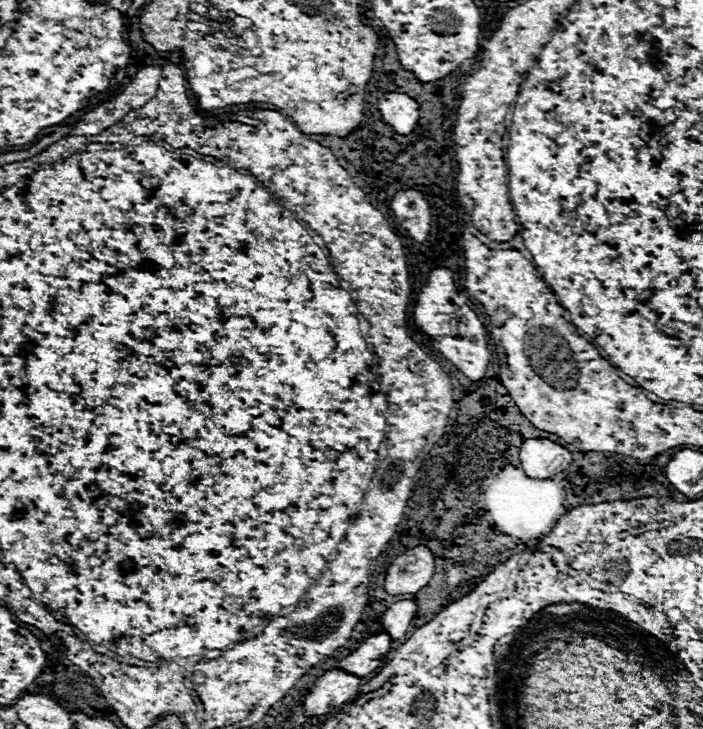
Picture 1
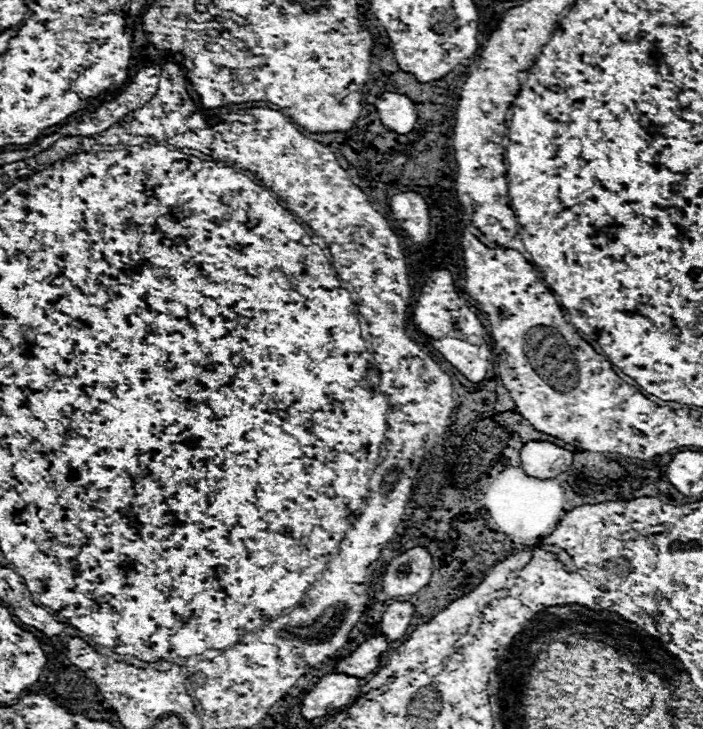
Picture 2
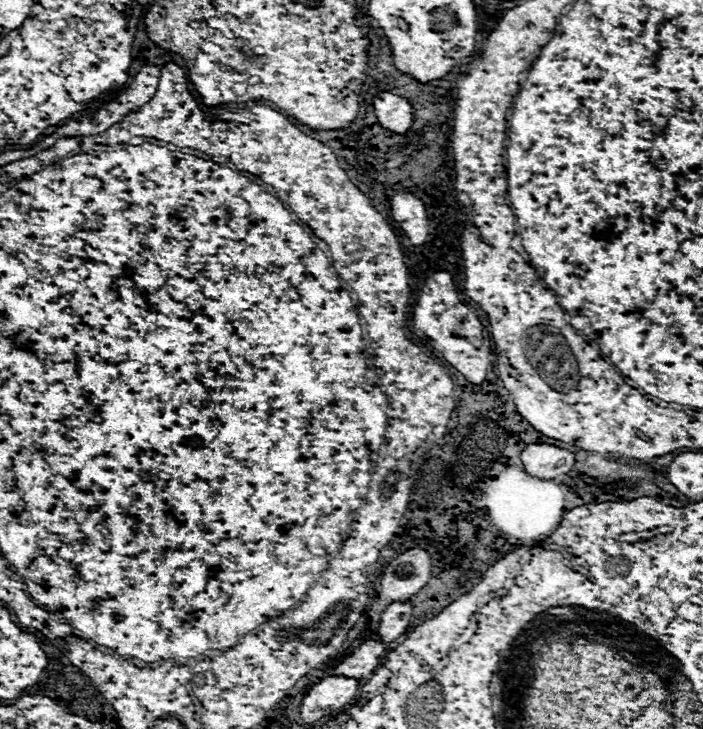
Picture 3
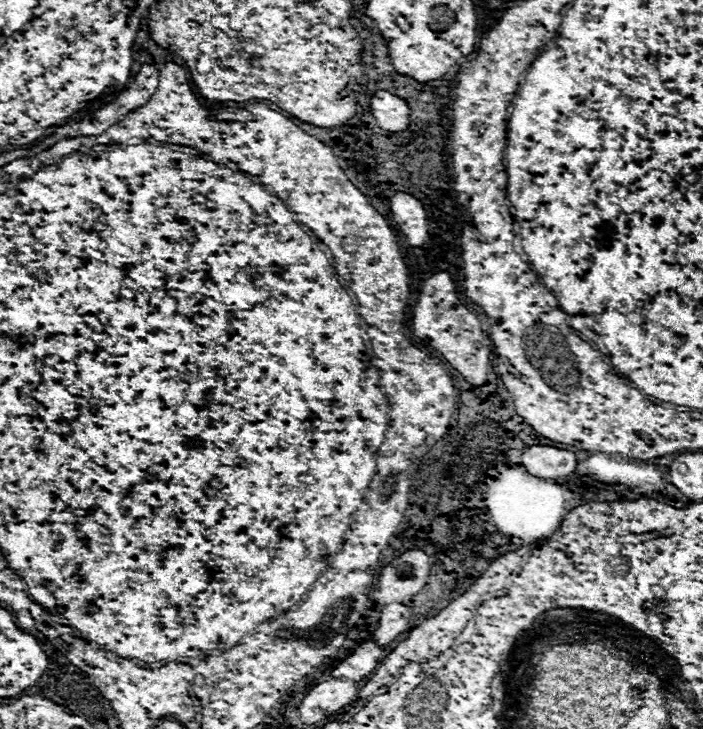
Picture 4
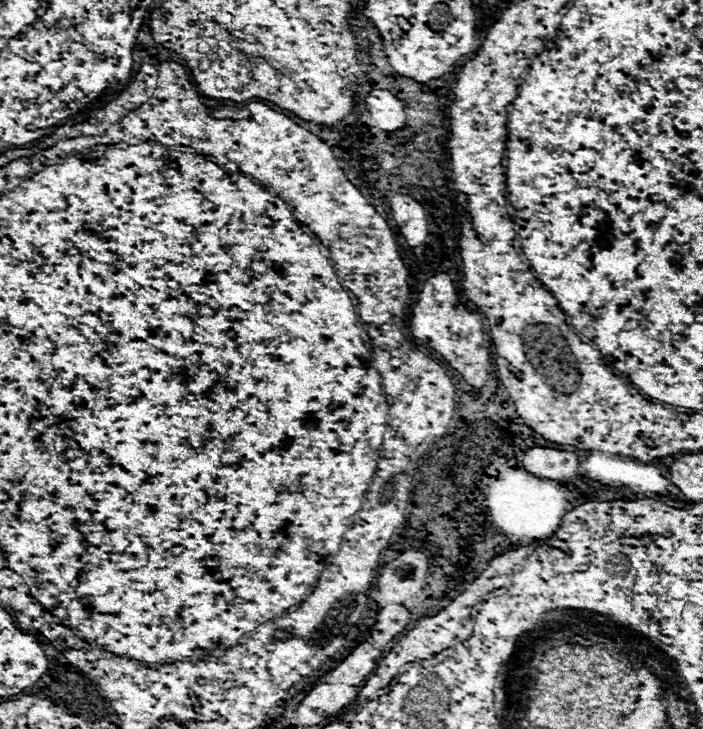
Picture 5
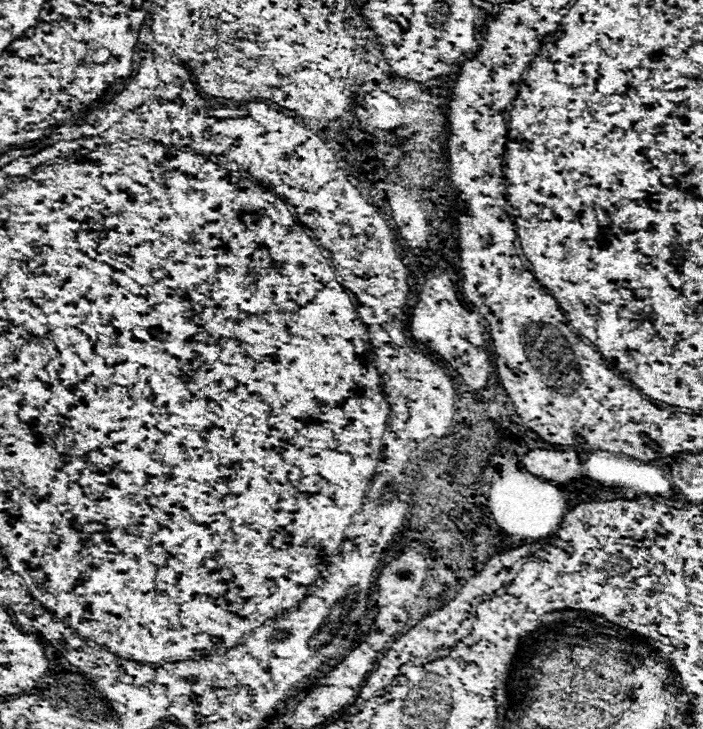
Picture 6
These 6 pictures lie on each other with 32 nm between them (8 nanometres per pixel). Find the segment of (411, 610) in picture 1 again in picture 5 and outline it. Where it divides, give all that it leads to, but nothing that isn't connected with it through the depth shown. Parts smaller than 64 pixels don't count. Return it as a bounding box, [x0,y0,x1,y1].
[370,604,410,648]

